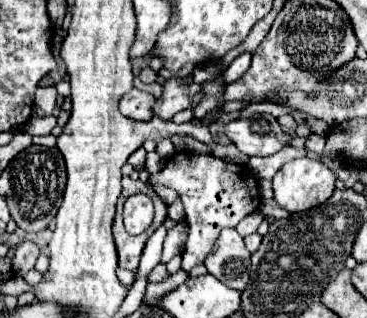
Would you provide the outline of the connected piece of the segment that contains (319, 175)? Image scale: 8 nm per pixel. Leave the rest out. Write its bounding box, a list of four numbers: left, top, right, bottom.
[273,156,333,212]

